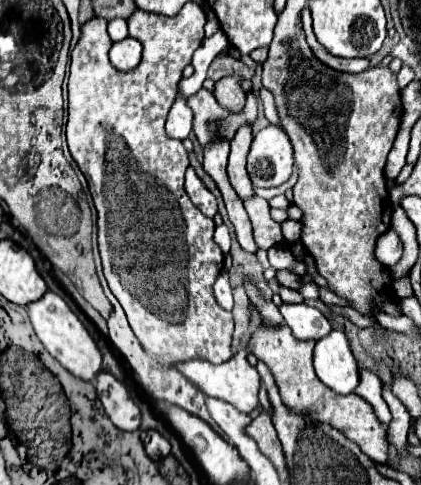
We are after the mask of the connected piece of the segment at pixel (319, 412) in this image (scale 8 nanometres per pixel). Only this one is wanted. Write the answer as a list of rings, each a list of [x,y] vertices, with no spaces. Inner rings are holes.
[[[261,325],[249,339],[247,349],[265,365],[271,367],[271,373],[279,385],[279,393],[283,397],[283,403],[297,413],[305,413],[305,415],[313,415],[313,419],[321,421],[321,423],[329,423],[335,429],[339,429],[341,433],[345,433],[351,441],[355,441],[361,451],[371,457],[375,463],[387,465],[387,431],[383,429],[381,421],[377,419],[373,407],[361,399],[355,393],[349,395],[337,395],[333,389],[325,387],[313,369],[313,341],[299,341],[293,337],[291,329],[287,325],[283,327],[265,327]]]

